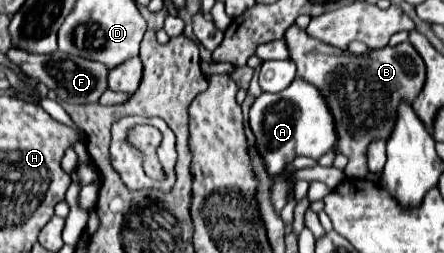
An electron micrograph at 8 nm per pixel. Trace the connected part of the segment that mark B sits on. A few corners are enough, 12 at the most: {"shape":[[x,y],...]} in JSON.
{"shape":[[287,29],[297,77],[329,105],[345,175],[427,79],[409,41],[353,55]]}

